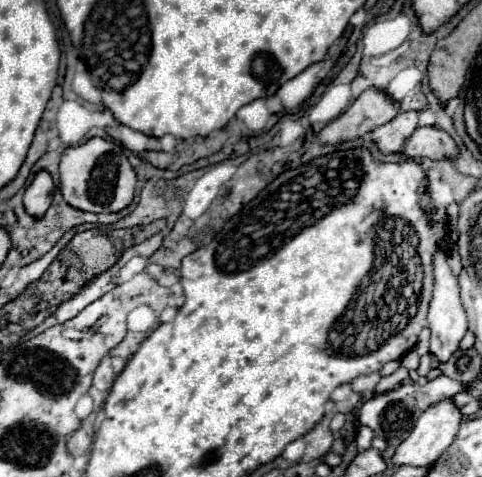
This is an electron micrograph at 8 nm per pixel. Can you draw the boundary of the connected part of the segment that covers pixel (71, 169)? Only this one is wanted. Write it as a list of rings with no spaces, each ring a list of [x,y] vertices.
[[[93,137],[79,147],[67,147],[61,155],[61,195],[63,199],[81,211],[89,213],[115,213],[133,201],[135,195],[135,171],[131,169],[123,147],[101,137]]]

